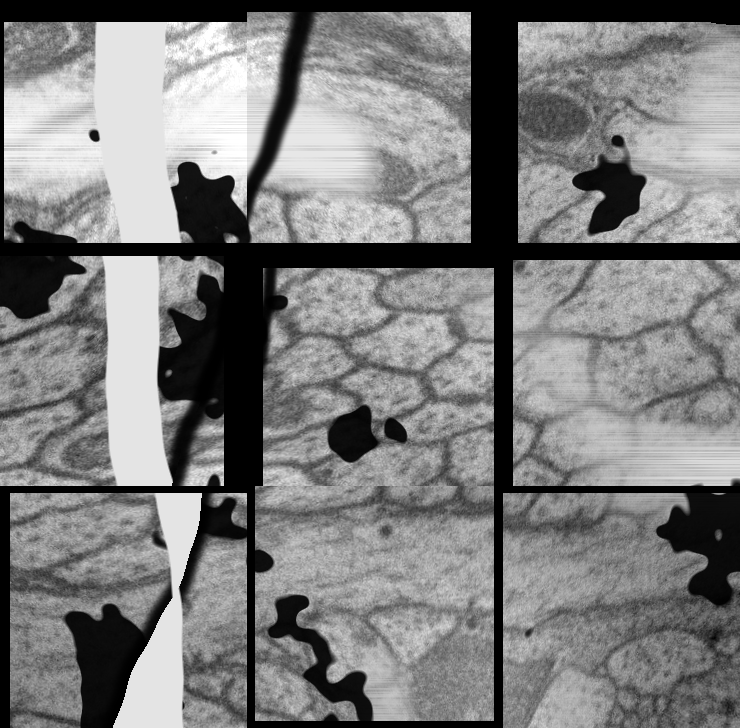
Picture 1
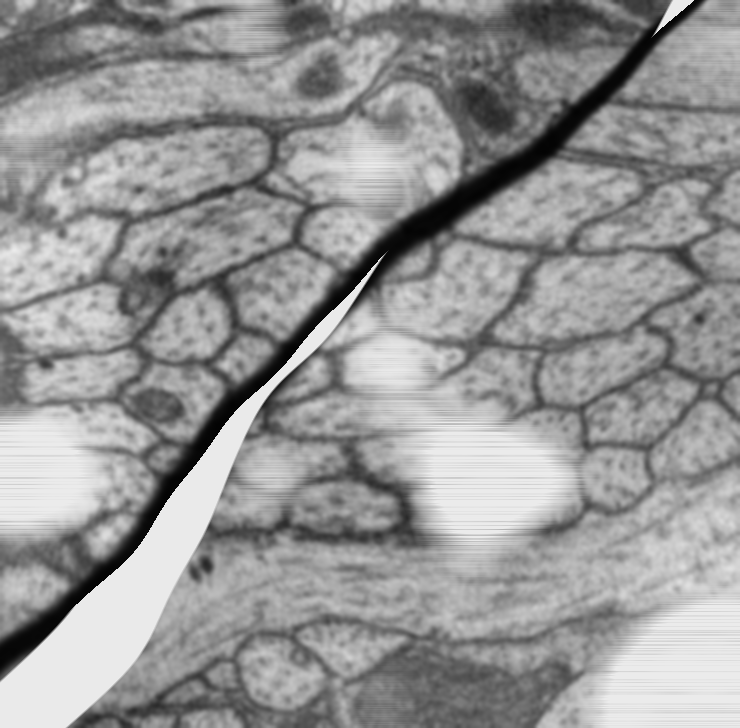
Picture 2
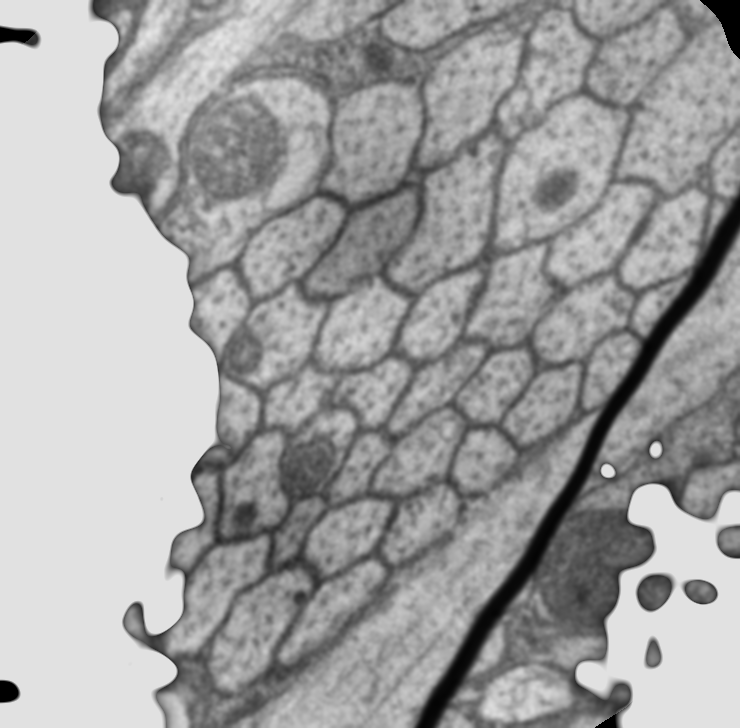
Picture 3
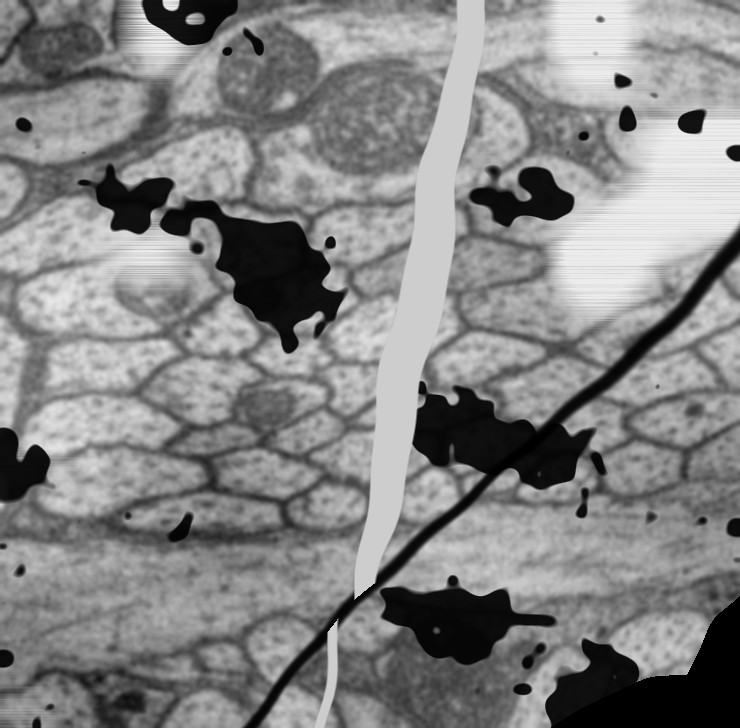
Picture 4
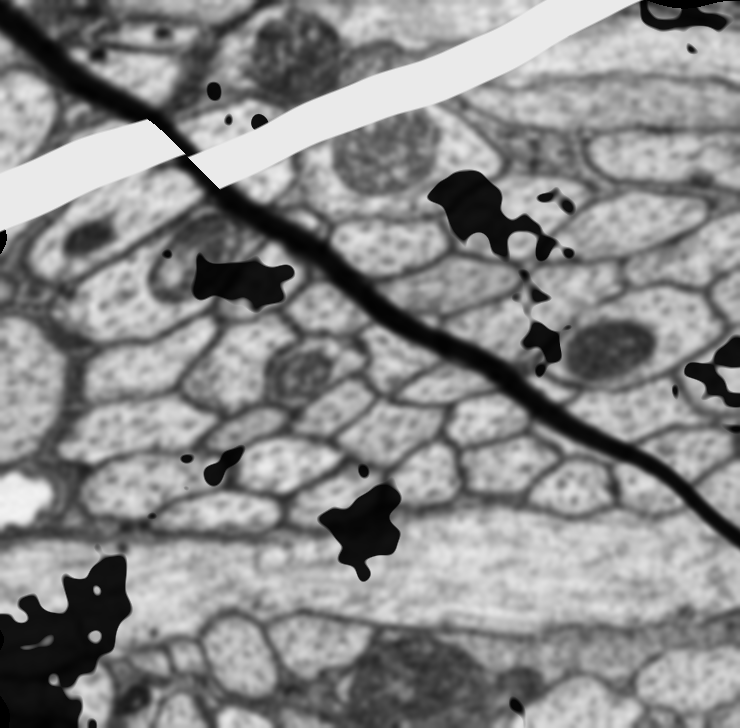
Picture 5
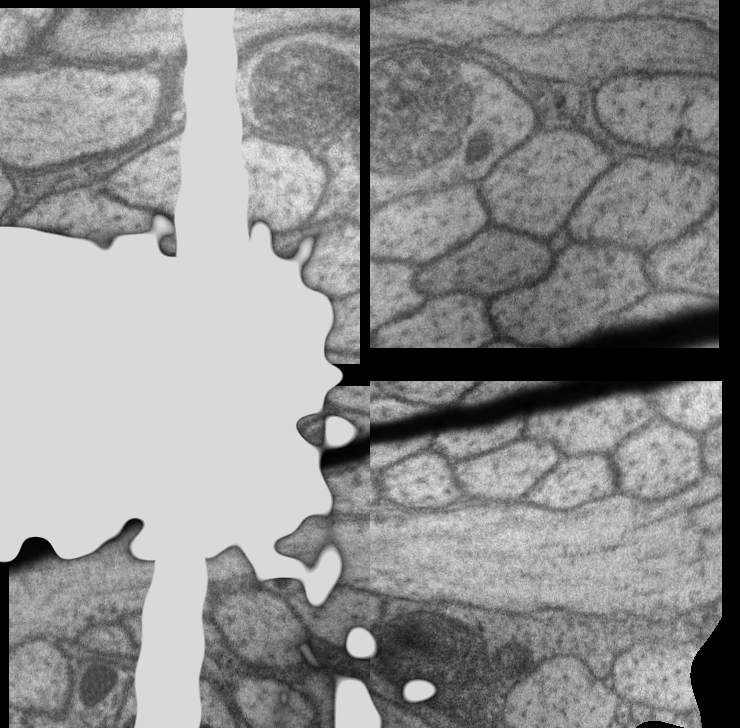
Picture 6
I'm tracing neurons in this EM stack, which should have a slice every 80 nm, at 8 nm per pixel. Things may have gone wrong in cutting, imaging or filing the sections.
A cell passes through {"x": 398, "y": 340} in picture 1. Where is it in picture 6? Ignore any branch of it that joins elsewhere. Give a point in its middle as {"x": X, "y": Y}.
{"x": 444, "y": 332}

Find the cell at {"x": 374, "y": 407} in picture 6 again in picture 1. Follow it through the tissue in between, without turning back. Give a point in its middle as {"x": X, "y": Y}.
{"x": 382, "y": 393}

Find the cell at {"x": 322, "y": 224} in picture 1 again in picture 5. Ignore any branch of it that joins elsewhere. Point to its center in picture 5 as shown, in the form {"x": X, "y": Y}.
{"x": 379, "y": 248}

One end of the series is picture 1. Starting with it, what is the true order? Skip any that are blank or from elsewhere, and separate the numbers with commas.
1, 2, 3, 4, 5, 6

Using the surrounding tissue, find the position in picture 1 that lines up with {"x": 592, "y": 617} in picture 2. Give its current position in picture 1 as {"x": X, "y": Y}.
{"x": 581, "y": 610}

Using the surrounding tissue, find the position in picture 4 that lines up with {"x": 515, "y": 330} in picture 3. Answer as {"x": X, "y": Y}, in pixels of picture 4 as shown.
{"x": 521, "y": 414}

